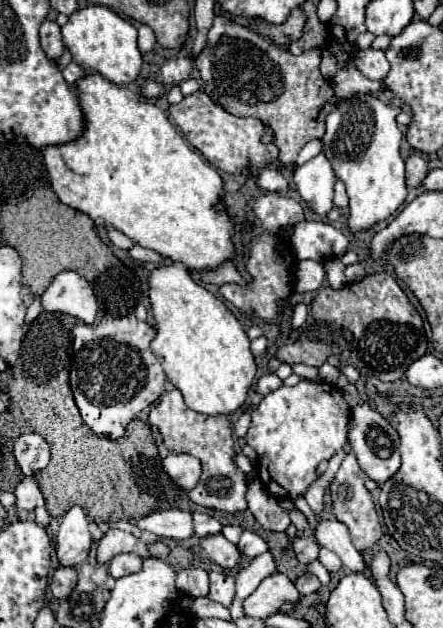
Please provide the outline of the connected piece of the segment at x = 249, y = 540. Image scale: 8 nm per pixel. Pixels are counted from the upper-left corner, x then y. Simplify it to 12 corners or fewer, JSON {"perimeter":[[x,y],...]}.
{"perimeter":[[245,530],[237,548],[251,560],[265,552],[265,540]]}

